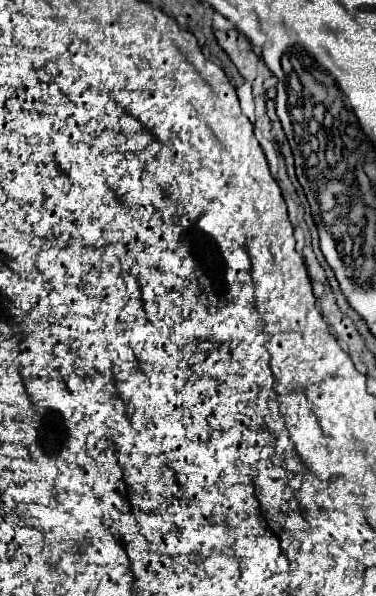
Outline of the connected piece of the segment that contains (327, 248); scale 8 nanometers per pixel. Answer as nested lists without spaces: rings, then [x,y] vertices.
[[[331,237],[331,241],[321,241],[321,253],[325,255],[331,269],[343,269],[343,261],[339,261],[339,245],[335,245],[335,237]]]

